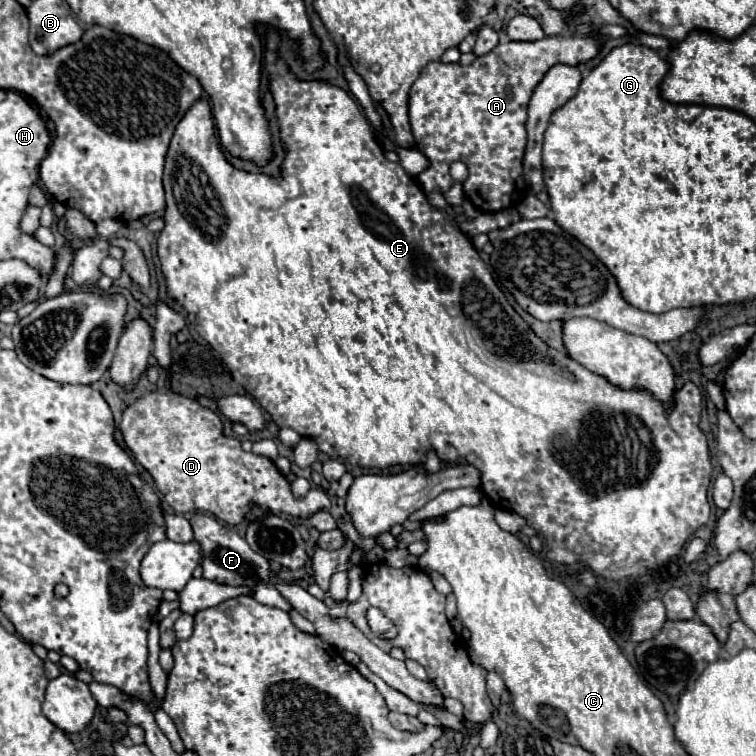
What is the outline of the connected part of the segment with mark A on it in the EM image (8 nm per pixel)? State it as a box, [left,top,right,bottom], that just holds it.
[408,34,602,212]

